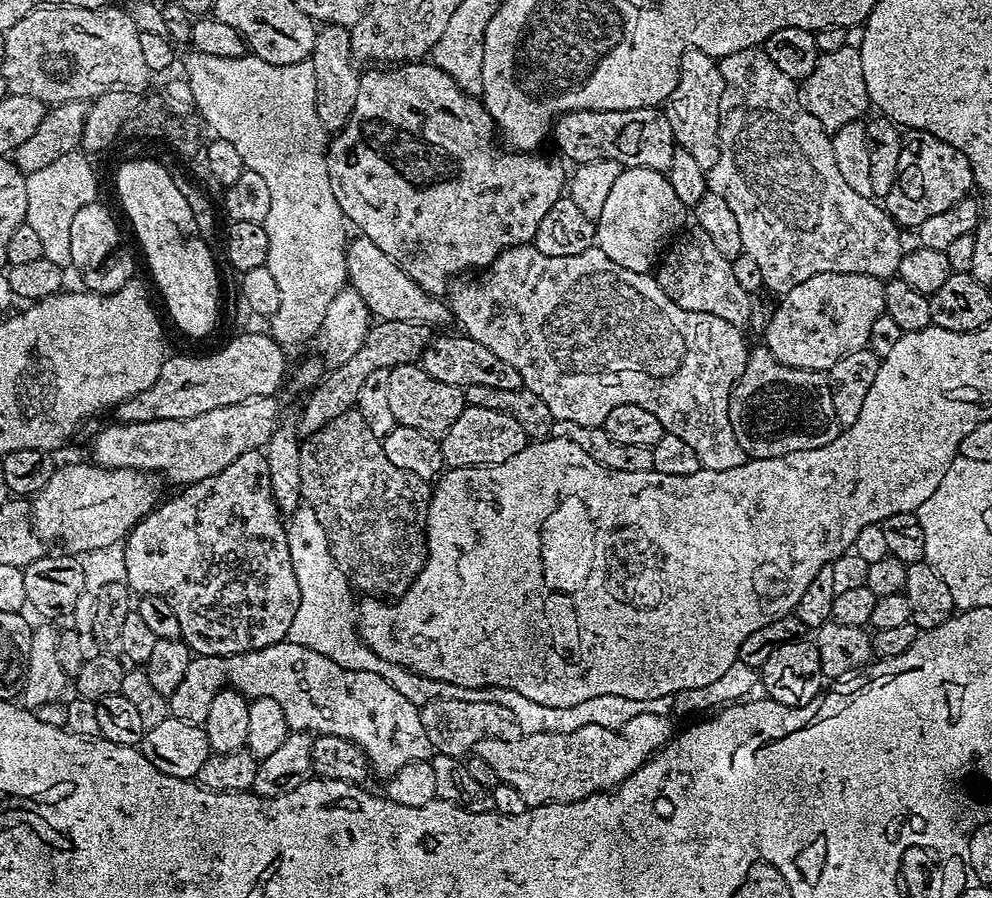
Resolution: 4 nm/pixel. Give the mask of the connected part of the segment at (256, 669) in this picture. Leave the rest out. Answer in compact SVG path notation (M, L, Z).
M281 642L233 656L193 655L182 682L178 682L178 690L168 697L168 714L178 718L178 722L203 726L210 702L226 687L252 700L272 698L282 706L291 731L349 740L363 750L369 769L387 778L411 760L430 756L420 708L412 705L391 682L387 676L366 670L346 670L330 662L330 658L306 650L306 646Z

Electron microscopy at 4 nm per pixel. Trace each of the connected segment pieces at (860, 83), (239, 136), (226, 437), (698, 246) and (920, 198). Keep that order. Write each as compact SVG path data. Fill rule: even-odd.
M843 48L830 54L821 52L814 70L810 70L805 80L799 81L798 91L804 109L814 114L814 118L818 118L830 134L842 130L842 126L850 122L860 120L863 112L870 108L870 101L859 48Z
M199 54L193 57L190 83L193 89L198 90L199 119L206 125L207 131L209 128L212 134L238 149L245 169L262 174L270 190L270 214L263 222L270 238L266 266L270 274L274 274L274 279L278 281L278 291L282 294L282 306L278 306L278 314L271 317L270 335L281 346L300 344L303 340L311 341L322 326L322 318L330 302L346 286L346 245L350 240L338 198L334 198L334 190L330 190L326 133L322 122L318 122L312 65L305 62L278 66L251 54L239 60Z
M255 396L246 402L238 402L234 406L222 406L218 410L210 410L206 414L198 414L198 418L182 418L181 420L155 420L154 422L138 422L137 424L121 424L119 422L114 422L110 428L106 428L97 434L96 441L94 441L92 444L93 457L91 457L91 459L95 461L99 467L111 470L115 468L132 468L136 472L159 474L165 481L167 481L167 483L169 480L170 483L176 484L175 486L187 486L189 484L193 484L194 482L202 482L202 478L210 478L222 470L226 470L226 466L230 466L230 462L234 462L234 458L238 458L242 454L259 449L261 446L268 443L270 434L274 434L276 425L281 419L280 408L278 405L276 405L276 402L278 402L276 396Z
M695 226L689 228L689 232L681 231L663 253L654 272L658 286L666 294L666 298L682 306L682 310L714 314L726 322L744 326L752 316L753 297L746 290L742 290L742 286L738 286L732 261L722 258L722 253L714 247L714 242L706 235L706 230Z
M908 130L902 136L896 181L882 204L901 229L915 230L926 218L950 210L950 206L965 199L973 188L972 167L966 154L954 150L954 146L942 142L942 138L934 138L934 134Z

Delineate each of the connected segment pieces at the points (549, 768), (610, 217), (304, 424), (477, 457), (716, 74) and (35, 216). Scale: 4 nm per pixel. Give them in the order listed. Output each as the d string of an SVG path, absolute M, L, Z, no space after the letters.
M644 713L618 730L588 725L570 733L521 735L519 740L510 742L483 740L476 744L474 752L490 764L491 769L497 774L499 783L513 787L529 808L538 808L543 804L574 804L599 792L611 792L619 788L628 776L634 775L647 760L652 759L669 740L673 739L671 722L673 721L667 716Z
M625 168L618 174L606 198L602 218L594 221L596 244L610 262L618 262L618 266L626 270L651 273L670 237L681 231L684 212L686 205L678 199L678 194L674 194L674 186L670 186L665 173Z
M382 320L371 325L370 332L365 338L362 348L352 358L338 368L331 369L322 380L307 394L308 402L304 406L302 416L298 419L298 432L301 437L313 436L318 430L334 418L342 418L342 414L353 411L358 402L358 394L365 384L366 378L374 374L374 370L397 368L407 364L420 364L424 352L434 339L433 329L424 324L414 322L394 322Z
M465 406L454 426L450 426L450 430L439 437L439 442L445 469L484 468L488 464L501 464L514 458L514 454L521 452L530 443L526 430L522 430L522 426L518 426L510 414L486 410L482 406Z
M691 48L680 59L680 77L674 90L668 96L662 111L670 122L672 137L677 145L686 150L702 166L704 173L718 162L720 149L720 127L718 126L718 106L722 102L722 74L715 56L708 56L702 50Z
M79 151L69 156L58 158L58 162L50 162L50 166L42 166L42 170L27 173L26 210L27 224L38 234L42 242L44 256L62 269L72 263L70 258L70 222L74 222L74 214L82 210L82 206L97 203L96 172L88 165L89 157Z

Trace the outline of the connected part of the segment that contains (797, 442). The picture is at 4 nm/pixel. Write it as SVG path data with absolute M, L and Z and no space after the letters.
M759 347L749 351L744 373L732 387L728 403L730 426L734 426L734 438L738 438L745 457L778 458L834 442L842 429L834 418L827 375L786 366L770 354L768 347Z

